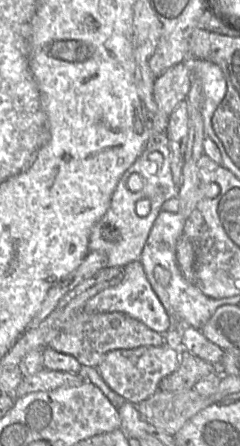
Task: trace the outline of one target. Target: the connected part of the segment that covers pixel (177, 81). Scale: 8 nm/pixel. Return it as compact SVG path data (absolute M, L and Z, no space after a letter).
M187 60L174 65L156 78L154 99L157 110L150 120L149 142L166 138L169 118L178 104L186 100L190 87Z

